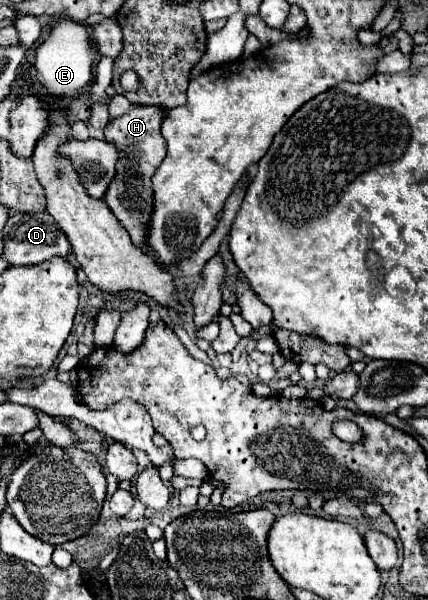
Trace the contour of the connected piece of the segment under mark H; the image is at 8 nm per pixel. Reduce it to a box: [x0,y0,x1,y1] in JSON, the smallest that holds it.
[104,94,166,254]

